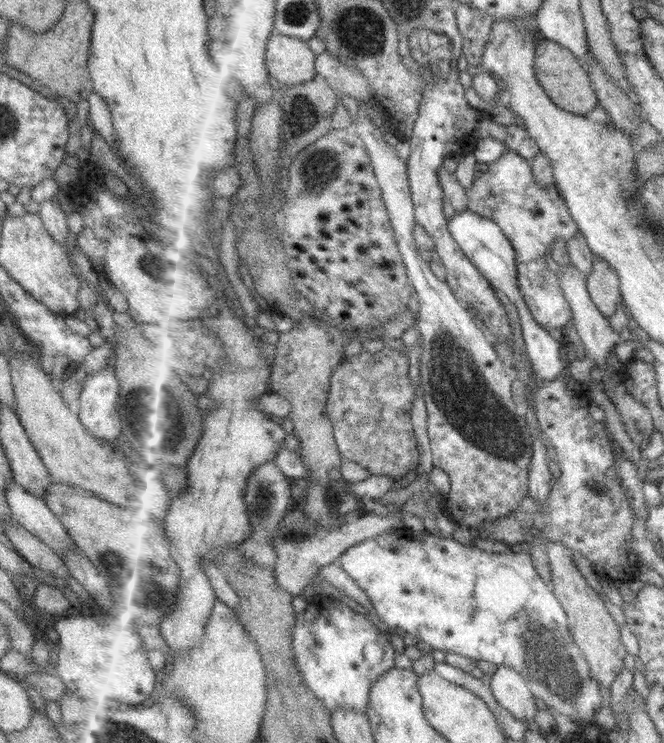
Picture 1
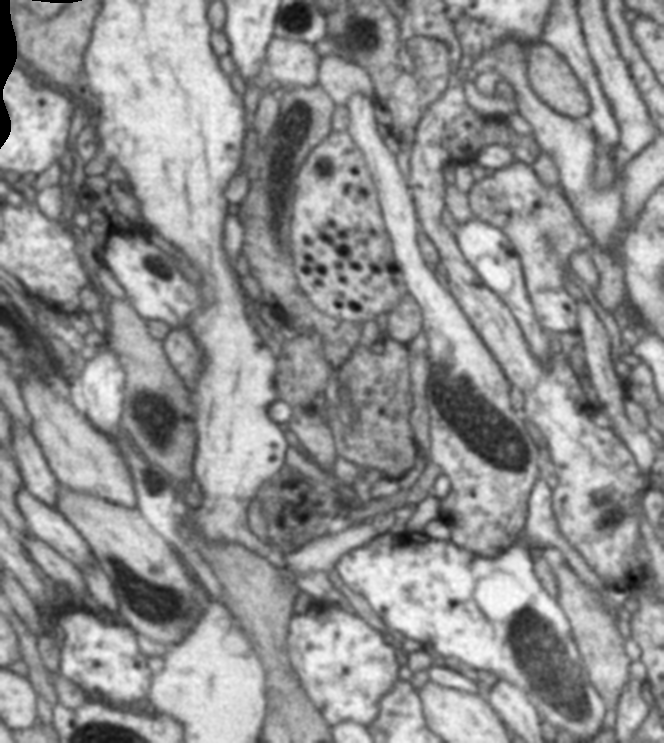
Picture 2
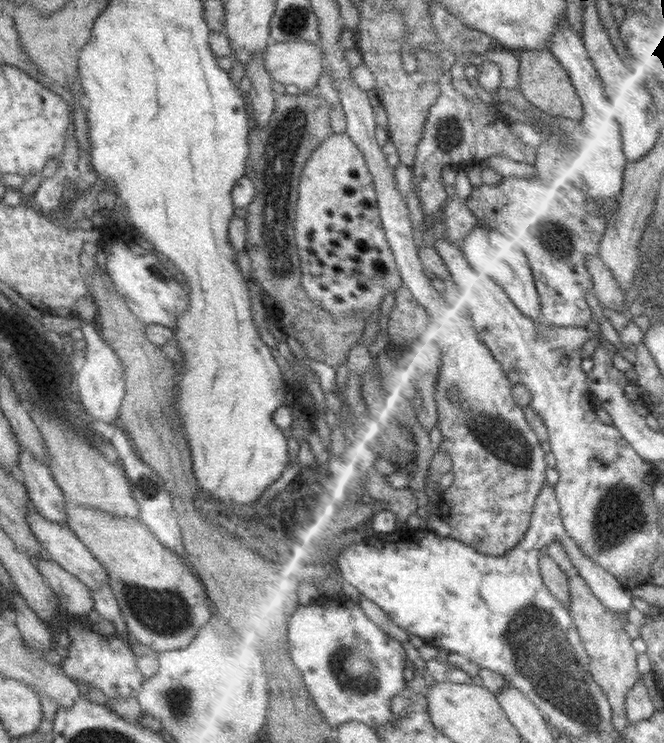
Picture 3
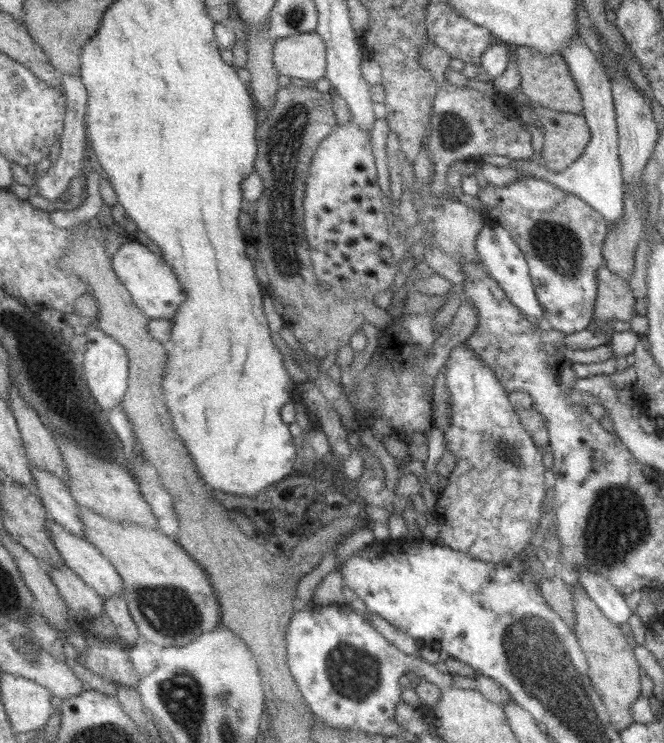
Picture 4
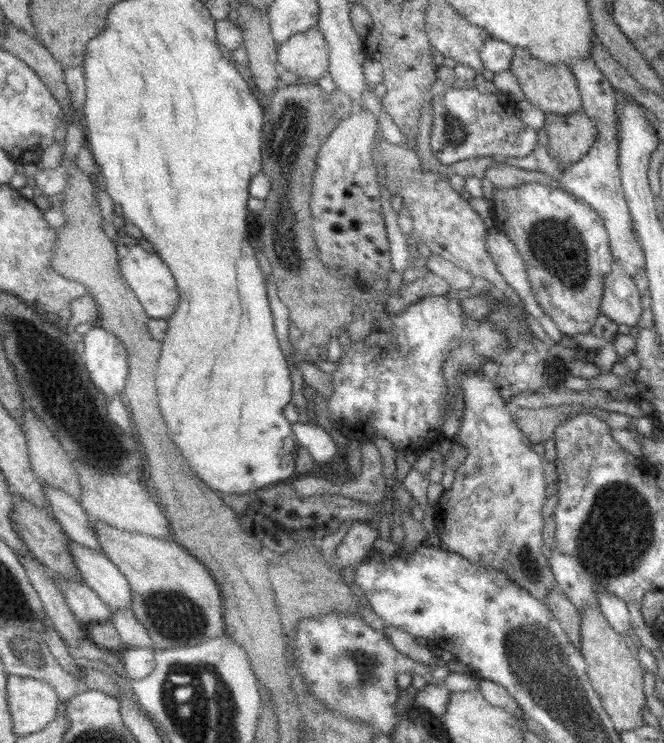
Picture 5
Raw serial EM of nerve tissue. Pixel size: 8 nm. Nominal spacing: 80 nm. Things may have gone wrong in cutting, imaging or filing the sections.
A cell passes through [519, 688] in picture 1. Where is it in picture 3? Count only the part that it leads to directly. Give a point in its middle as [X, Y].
[524, 716]

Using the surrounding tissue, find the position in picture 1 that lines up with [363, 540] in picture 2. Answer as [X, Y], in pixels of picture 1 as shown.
[364, 535]

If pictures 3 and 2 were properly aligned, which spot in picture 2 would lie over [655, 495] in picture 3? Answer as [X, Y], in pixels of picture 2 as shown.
[652, 499]

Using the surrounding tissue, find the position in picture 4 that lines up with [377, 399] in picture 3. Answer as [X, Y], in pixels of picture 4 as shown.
[377, 393]

